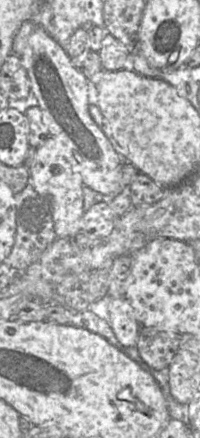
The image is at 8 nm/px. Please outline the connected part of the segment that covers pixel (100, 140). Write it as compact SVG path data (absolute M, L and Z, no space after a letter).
M40 26L31 30L26 46L19 56L28 77L30 93L36 99L48 128L44 143L36 148L30 165L30 184L38 194L47 198L57 238L75 235L82 231L83 185L103 195L113 194L121 186L120 155L89 113L88 80L82 71L69 60L64 49Z

